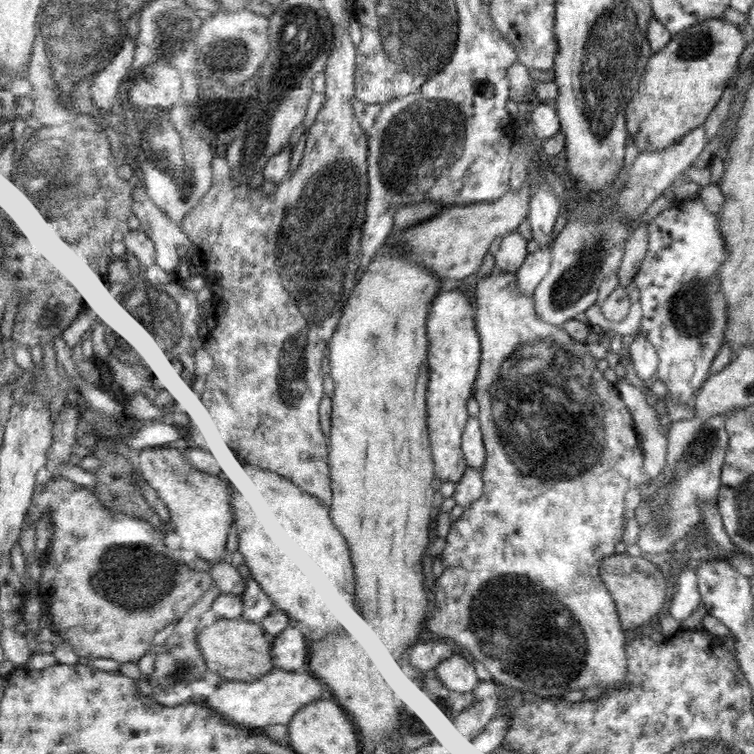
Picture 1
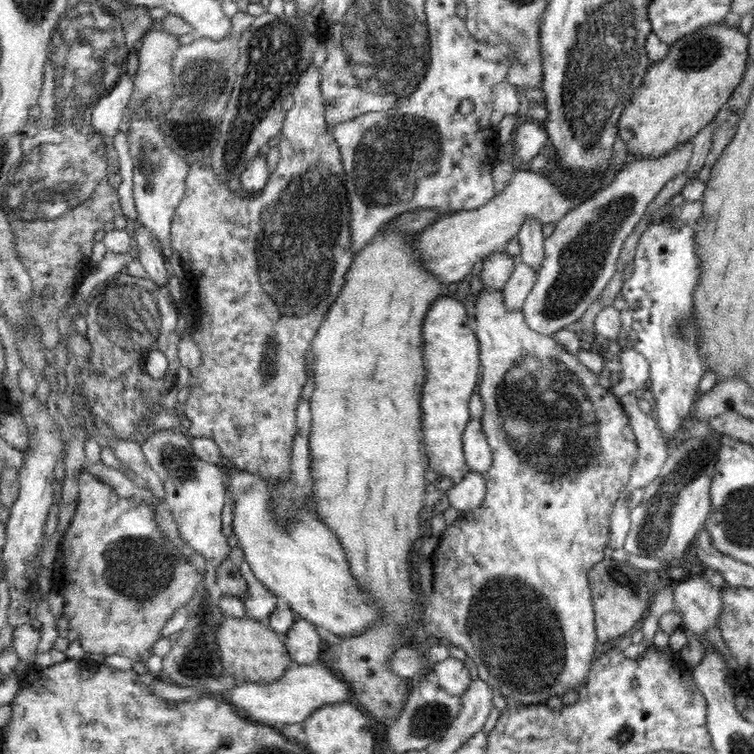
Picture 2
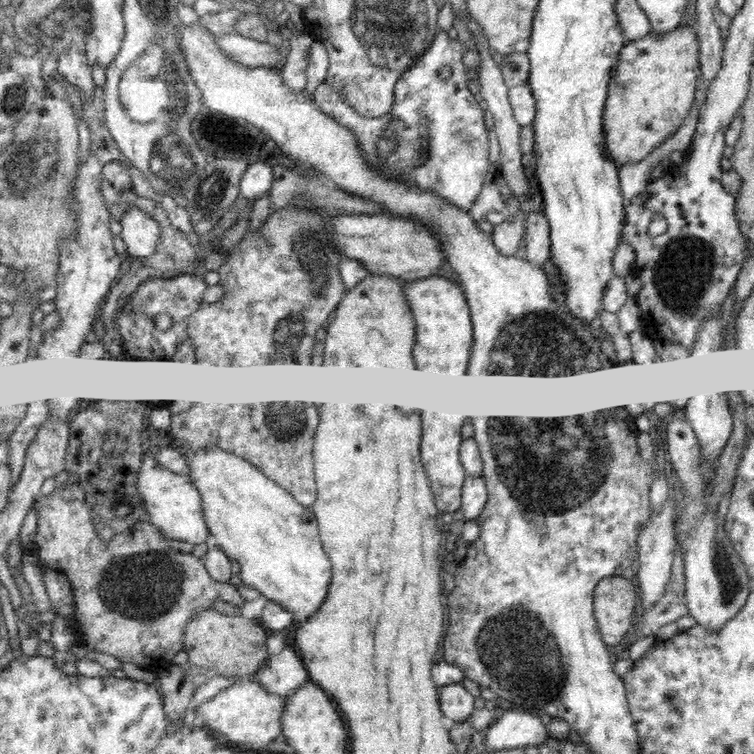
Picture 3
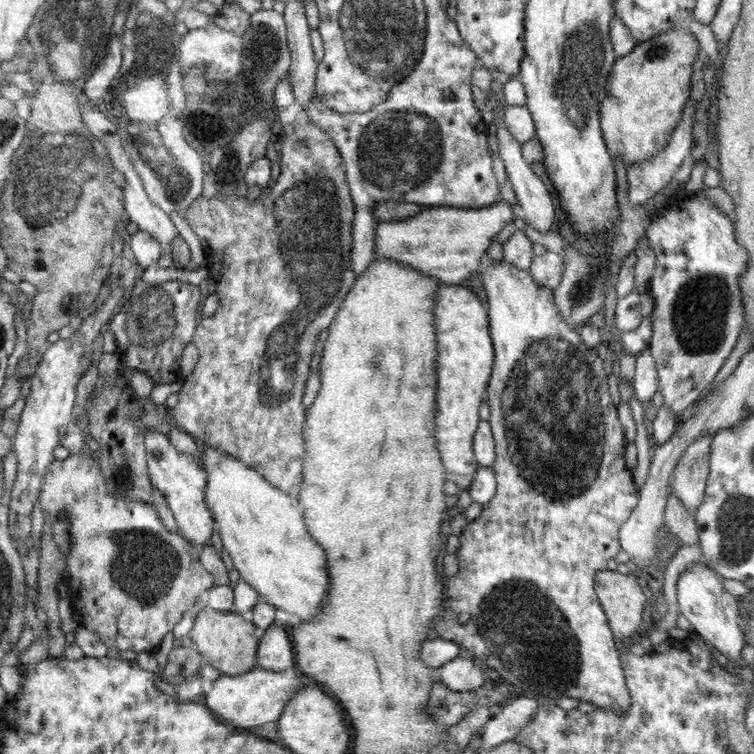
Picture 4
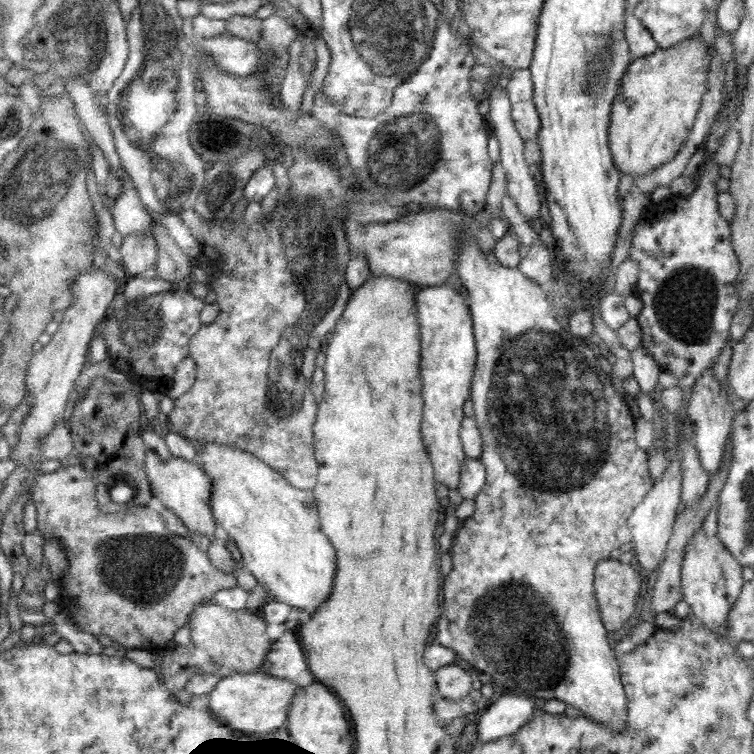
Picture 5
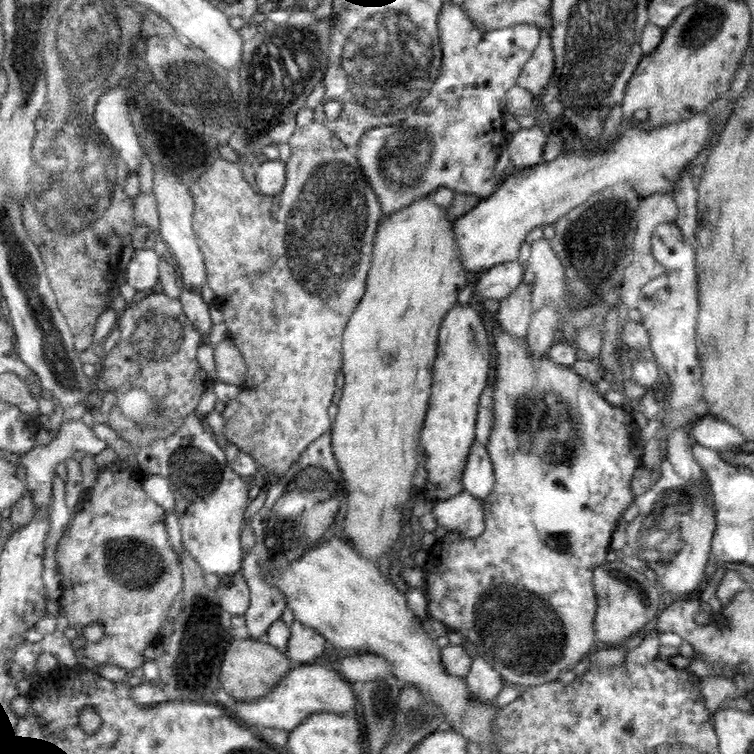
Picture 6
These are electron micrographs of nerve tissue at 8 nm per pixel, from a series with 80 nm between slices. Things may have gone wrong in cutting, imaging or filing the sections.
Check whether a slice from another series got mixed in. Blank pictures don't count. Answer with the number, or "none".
none

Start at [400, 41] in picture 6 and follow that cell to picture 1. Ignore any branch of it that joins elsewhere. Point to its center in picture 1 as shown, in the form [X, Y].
[408, 7]

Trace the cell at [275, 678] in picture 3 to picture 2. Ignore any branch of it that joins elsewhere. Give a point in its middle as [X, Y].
[304, 644]

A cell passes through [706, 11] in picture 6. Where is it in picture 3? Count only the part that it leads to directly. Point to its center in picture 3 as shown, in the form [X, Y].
[653, 85]

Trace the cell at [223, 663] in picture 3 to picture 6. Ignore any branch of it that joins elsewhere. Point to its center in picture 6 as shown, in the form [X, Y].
[252, 669]

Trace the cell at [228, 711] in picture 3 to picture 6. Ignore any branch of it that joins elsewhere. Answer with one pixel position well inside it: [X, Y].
[307, 690]

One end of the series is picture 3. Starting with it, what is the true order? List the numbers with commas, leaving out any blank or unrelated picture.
3, 5, 4, 1, 2, 6

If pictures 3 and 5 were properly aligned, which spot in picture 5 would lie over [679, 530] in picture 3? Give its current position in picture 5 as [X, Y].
[678, 518]

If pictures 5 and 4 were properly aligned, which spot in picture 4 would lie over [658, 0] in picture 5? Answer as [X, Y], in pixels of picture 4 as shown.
[636, 0]

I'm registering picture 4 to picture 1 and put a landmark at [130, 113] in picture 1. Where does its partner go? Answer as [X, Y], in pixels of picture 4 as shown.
[120, 121]

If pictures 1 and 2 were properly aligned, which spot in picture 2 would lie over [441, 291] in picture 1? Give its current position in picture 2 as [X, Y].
[430, 296]

